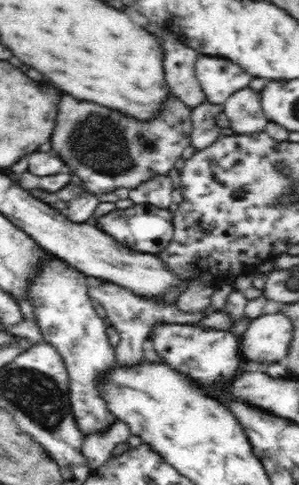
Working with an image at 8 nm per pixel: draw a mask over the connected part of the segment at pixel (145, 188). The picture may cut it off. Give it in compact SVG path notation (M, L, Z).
M158 175L131 188L128 198L135 204L151 204L161 209L168 209L174 187L173 180L168 175Z

